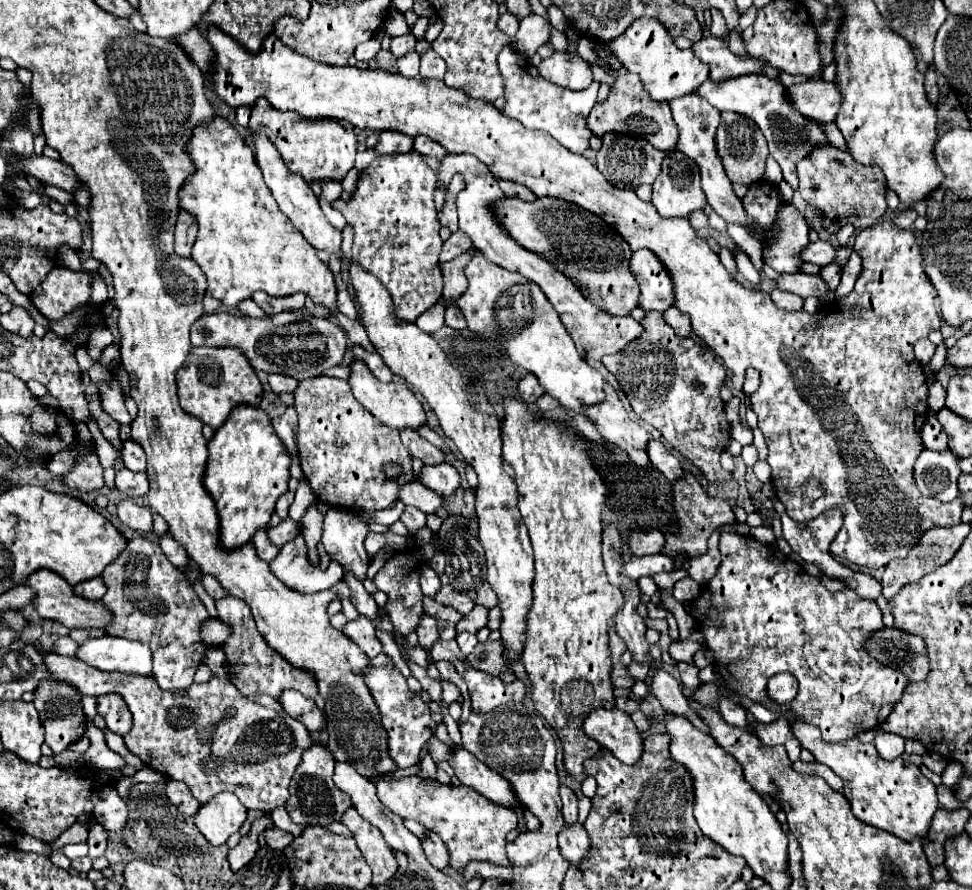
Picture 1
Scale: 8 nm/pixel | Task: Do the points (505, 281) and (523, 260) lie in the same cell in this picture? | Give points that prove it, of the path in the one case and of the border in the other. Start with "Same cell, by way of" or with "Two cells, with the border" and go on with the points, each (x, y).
Two cells, with the border (488, 260), (489, 262), (496, 263), (496, 265), (500, 265), (500, 267), (504, 267), (508, 271), (523, 275), (538, 286)

